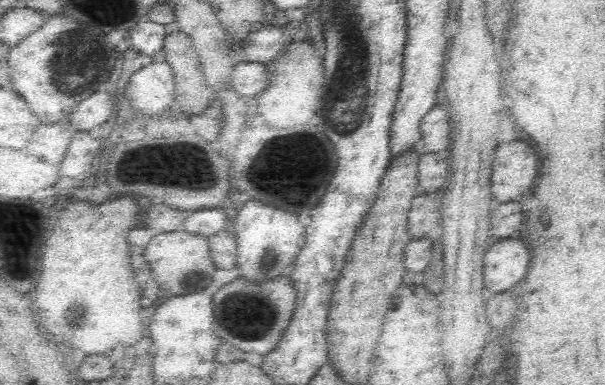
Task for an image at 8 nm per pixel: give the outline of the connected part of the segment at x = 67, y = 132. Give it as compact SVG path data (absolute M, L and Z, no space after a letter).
M66 120L60 124L52 124L52 126L40 126L34 132L34 138L32 138L28 150L36 158L42 158L42 152L48 150L48 154L50 154L48 158L60 162L66 156L66 148L68 148L68 142L72 136L74 136L74 128Z

